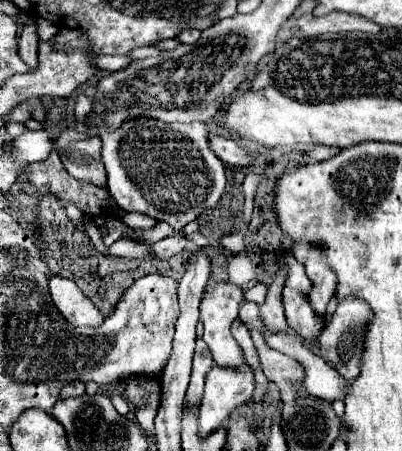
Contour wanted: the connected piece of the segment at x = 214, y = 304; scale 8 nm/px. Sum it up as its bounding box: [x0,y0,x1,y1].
[201,283,245,369]

